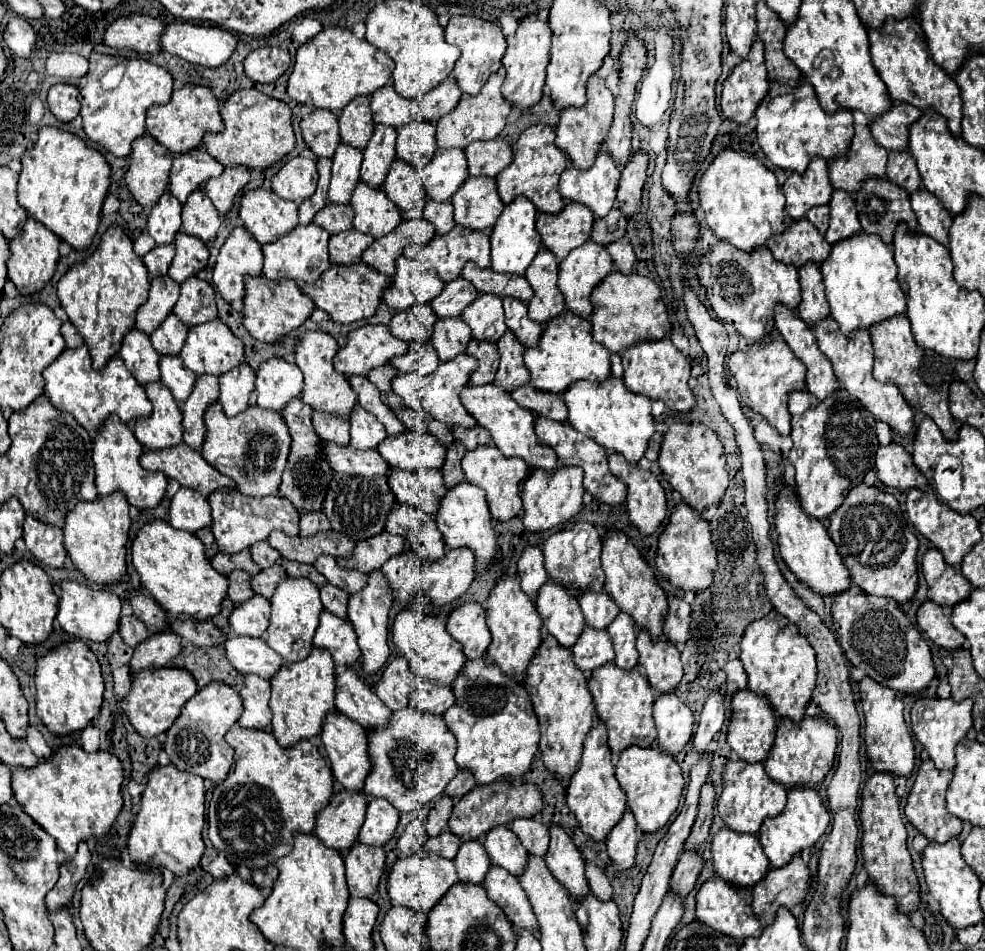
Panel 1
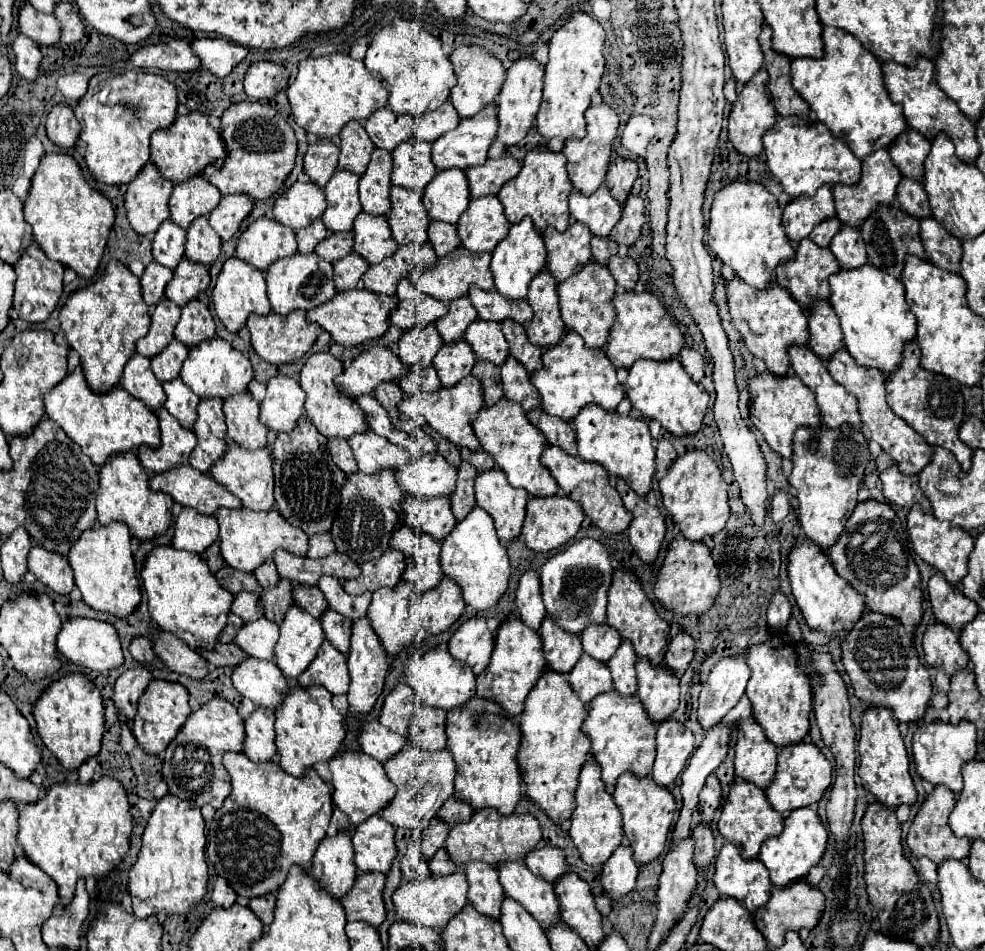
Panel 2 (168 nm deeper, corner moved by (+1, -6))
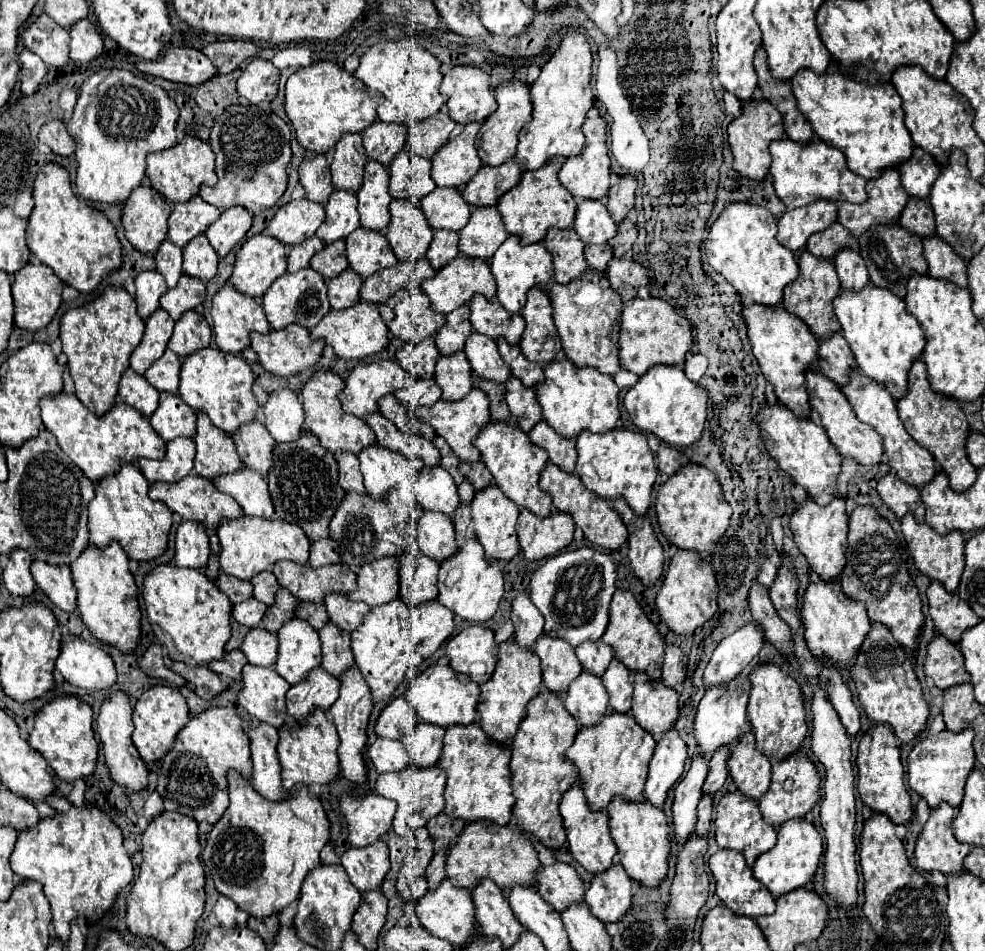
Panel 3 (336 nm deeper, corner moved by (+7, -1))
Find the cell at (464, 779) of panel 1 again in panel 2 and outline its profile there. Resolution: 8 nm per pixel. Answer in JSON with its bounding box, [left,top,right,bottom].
[438,795,472,825]

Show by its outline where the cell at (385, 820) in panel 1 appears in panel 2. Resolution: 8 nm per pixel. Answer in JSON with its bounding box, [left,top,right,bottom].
[354,815,396,873]

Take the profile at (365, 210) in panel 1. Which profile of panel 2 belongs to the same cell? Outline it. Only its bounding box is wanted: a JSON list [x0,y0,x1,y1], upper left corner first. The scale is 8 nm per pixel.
[354,211,398,263]

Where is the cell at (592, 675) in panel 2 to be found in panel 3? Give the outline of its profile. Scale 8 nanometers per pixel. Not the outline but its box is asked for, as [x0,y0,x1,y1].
[564,672,608,726]

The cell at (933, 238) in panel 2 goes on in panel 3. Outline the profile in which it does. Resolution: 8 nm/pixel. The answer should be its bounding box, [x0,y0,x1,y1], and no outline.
[924,234,966,288]

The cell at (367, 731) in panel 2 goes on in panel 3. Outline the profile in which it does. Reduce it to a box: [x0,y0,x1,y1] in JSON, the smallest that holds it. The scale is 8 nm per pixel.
[368,738,410,774]

